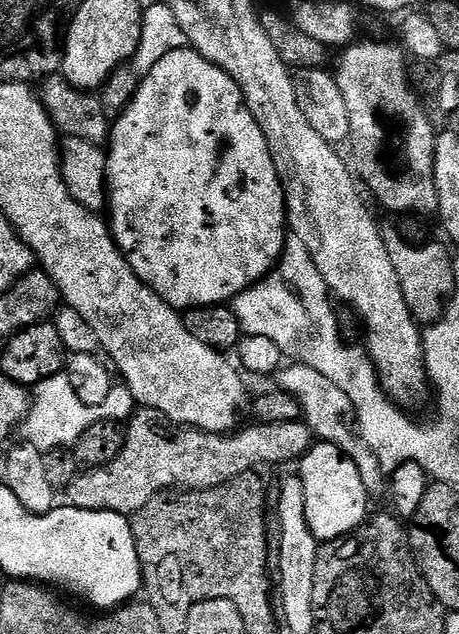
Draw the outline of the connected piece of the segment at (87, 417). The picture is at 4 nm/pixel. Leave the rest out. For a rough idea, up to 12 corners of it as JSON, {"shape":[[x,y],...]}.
{"shape":[[64,374],[33,385],[21,439],[70,448],[97,420],[126,422],[125,386],[84,406]]}

